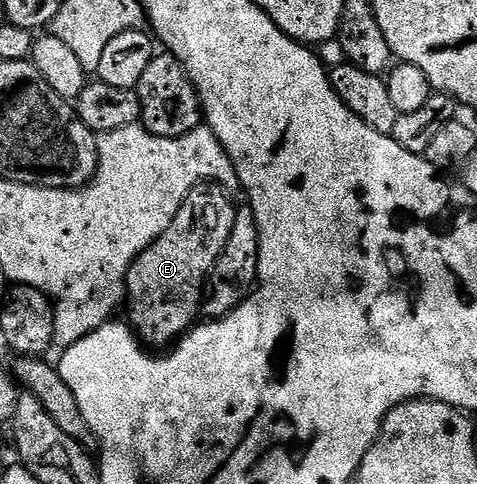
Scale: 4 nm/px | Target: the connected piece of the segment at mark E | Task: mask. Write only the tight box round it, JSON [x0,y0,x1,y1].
[125,180,236,347]

